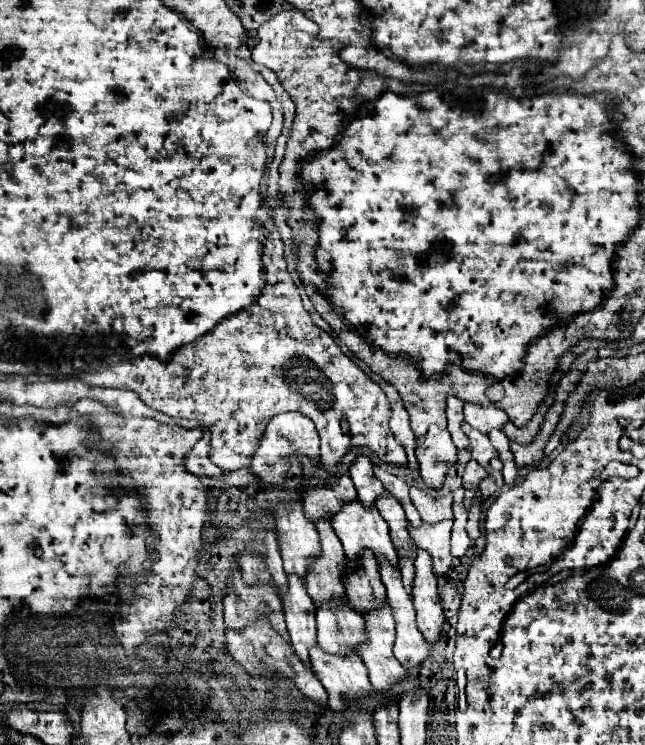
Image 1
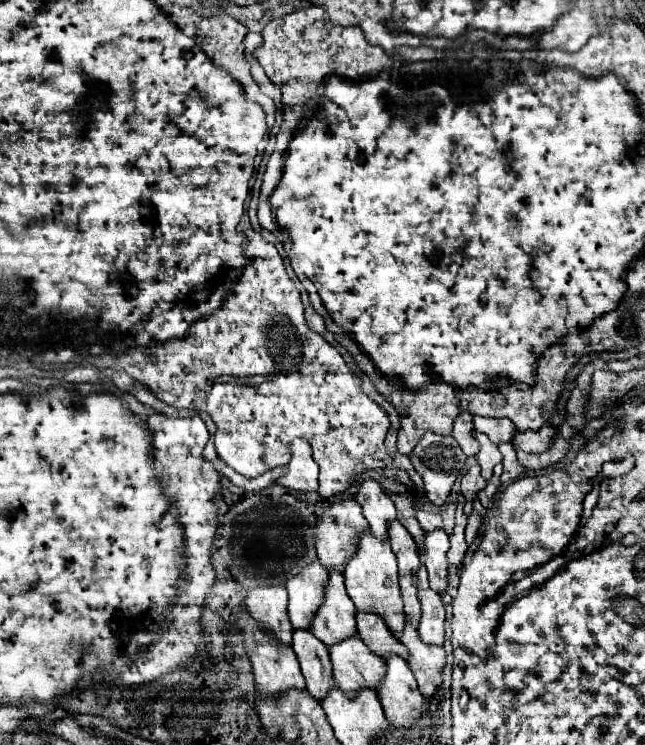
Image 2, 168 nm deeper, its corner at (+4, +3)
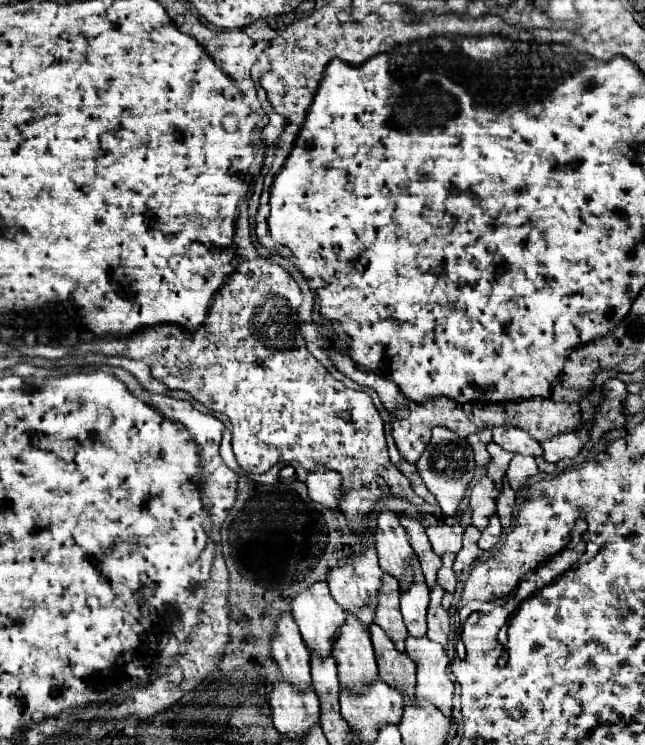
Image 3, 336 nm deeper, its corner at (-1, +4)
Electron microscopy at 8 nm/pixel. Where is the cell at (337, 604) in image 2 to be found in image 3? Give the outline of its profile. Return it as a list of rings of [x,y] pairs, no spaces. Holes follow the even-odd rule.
[[[352,613],[346,615],[340,627],[340,635],[332,645],[332,655],[338,663],[340,687],[362,687],[362,683],[370,683],[370,679],[378,675],[370,633]]]

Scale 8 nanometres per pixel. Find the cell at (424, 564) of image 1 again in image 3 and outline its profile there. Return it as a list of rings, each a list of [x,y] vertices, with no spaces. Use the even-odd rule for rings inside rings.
[[[434,585],[430,591],[430,605],[428,605],[428,637],[436,643],[446,645],[448,633],[450,633],[450,615],[440,605],[444,595],[444,589],[440,585]]]

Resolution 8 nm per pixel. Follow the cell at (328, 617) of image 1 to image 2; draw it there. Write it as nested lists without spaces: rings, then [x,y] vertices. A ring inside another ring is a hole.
[[[351,636],[341,644],[329,646],[333,676],[343,692],[357,688],[377,688],[377,680],[385,676],[385,660],[371,654],[359,636]]]

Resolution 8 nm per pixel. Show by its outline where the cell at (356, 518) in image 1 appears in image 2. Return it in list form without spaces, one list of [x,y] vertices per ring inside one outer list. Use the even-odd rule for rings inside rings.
[[[371,532],[361,534],[355,556],[349,560],[345,568],[345,588],[359,612],[381,612],[381,616],[385,616],[387,628],[391,628],[393,634],[403,632],[403,626],[405,626],[403,600],[399,594],[397,562],[395,562],[395,554],[389,542],[375,538]]]

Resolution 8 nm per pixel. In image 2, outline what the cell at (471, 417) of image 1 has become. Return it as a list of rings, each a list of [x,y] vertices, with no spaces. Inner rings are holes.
[[[475,416],[473,424],[475,424],[475,430],[487,434],[493,444],[511,442],[513,440],[513,432],[517,432],[515,424],[509,418],[483,418],[483,416]]]

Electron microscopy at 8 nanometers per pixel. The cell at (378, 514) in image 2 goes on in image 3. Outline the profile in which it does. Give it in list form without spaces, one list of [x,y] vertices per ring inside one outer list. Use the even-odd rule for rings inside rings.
[[[382,509],[376,519],[376,549],[382,571],[400,579],[400,587],[408,587],[410,575],[406,573],[406,555],[410,555],[412,547],[398,515],[388,509]]]

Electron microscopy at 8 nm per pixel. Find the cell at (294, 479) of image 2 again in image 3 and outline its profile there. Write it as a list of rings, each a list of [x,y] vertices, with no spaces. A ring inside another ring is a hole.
[[[316,467],[308,471],[306,477],[306,487],[310,499],[324,507],[334,507],[338,509],[338,495],[342,493],[342,477],[326,467]]]

